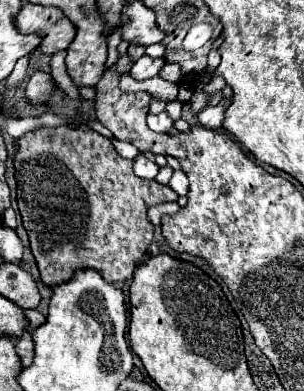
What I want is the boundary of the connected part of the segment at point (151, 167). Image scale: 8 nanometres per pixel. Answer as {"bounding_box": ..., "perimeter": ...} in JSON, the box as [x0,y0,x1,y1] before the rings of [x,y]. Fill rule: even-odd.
{"bounding_box":[134,153,158,179],"perimeter":[[[142,153],[134,159],[134,173],[142,179],[154,179],[158,175],[158,165],[150,159],[146,159]]]}

